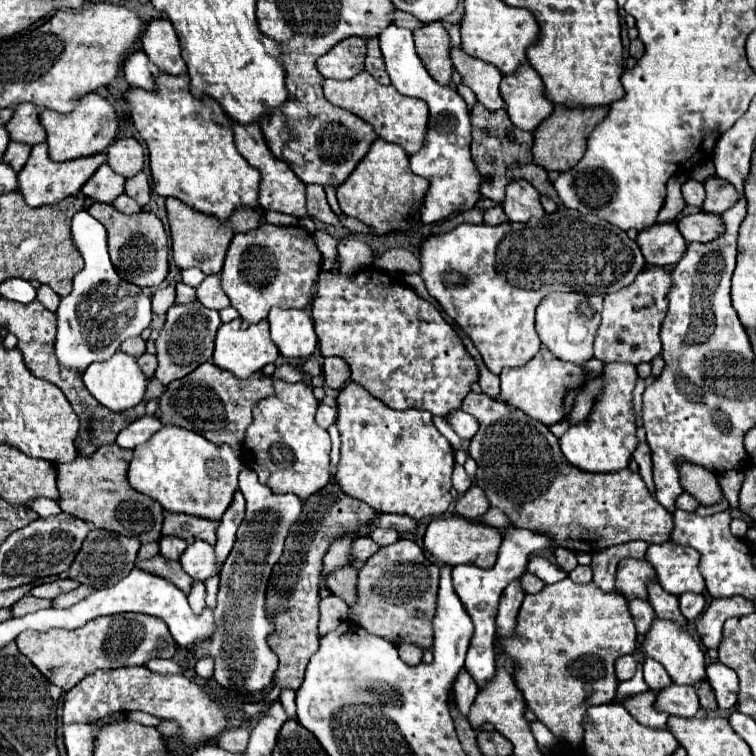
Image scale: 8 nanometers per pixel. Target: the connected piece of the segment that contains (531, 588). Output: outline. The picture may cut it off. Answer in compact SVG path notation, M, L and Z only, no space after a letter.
M526 572L526 574L522 576L522 588L524 588L524 592L528 592L528 594L536 594L536 592L540 592L544 586L546 586L546 584L544 584L538 576L534 576L534 574L530 574L530 572Z

